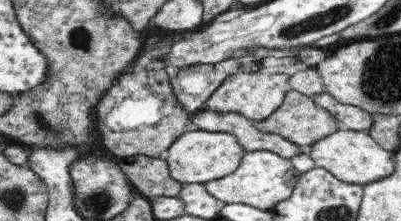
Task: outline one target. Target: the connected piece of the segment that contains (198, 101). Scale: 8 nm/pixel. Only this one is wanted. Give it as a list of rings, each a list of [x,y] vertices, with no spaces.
[[[244,55],[218,64],[200,64],[178,69],[172,74],[171,85],[183,109],[189,115],[194,115],[206,109],[206,100],[216,88],[224,84],[228,76],[236,72],[252,73],[262,70],[262,58]]]

